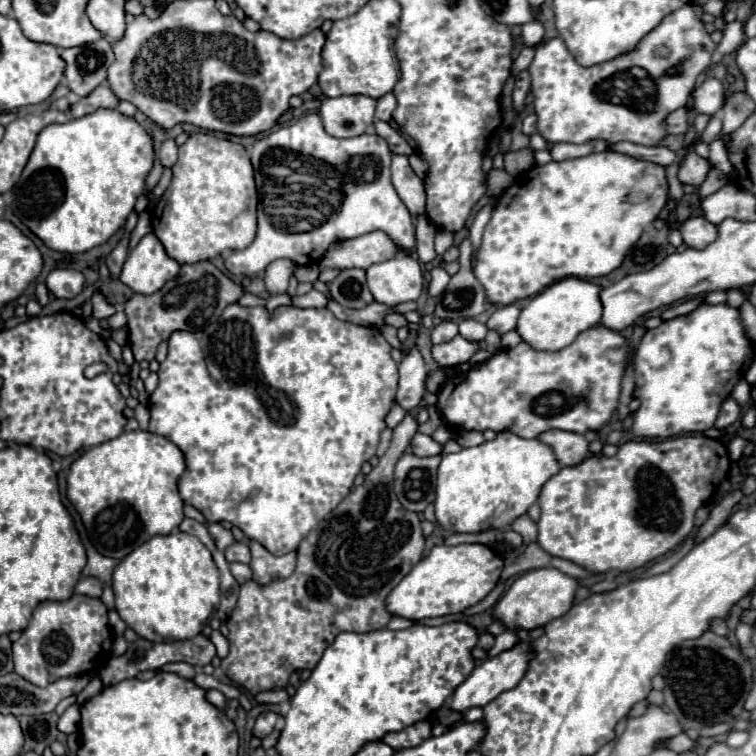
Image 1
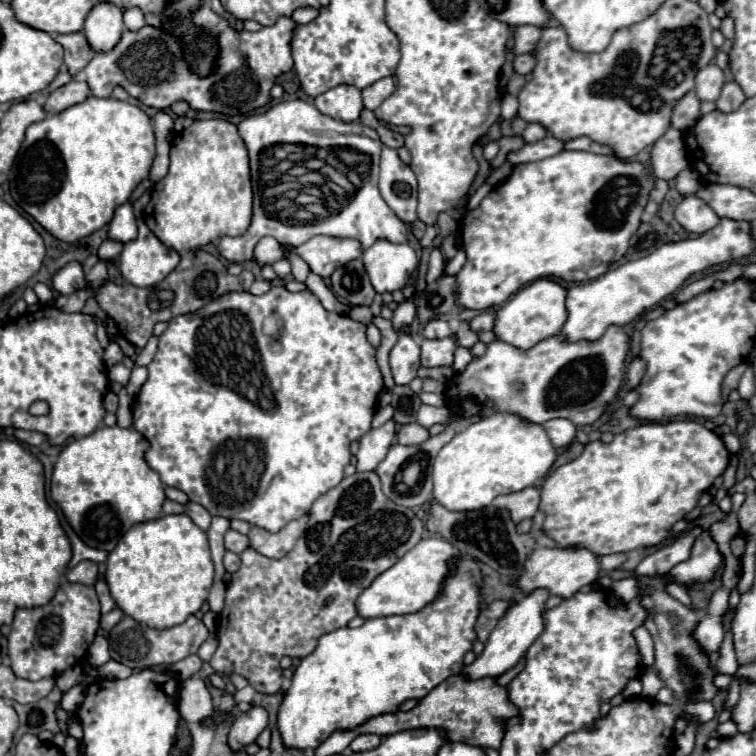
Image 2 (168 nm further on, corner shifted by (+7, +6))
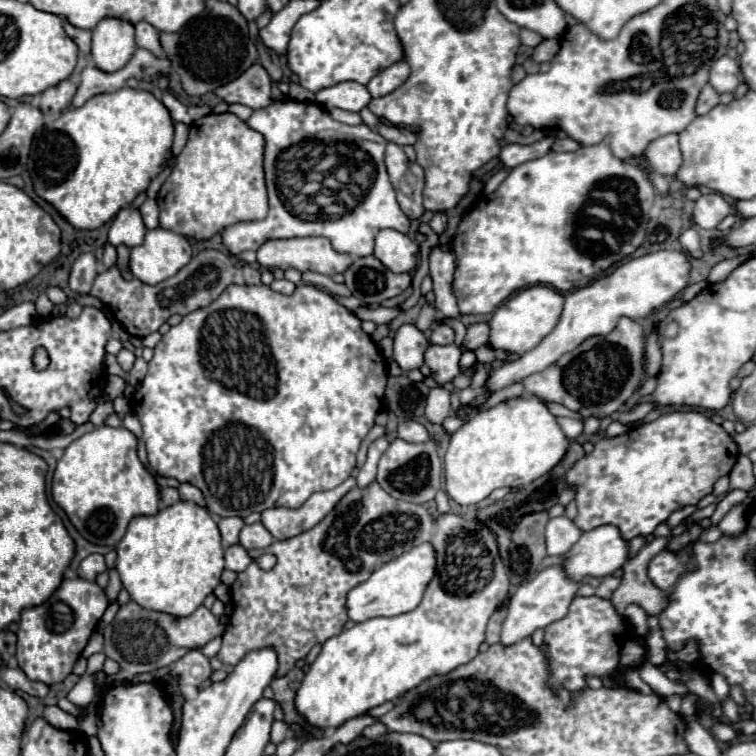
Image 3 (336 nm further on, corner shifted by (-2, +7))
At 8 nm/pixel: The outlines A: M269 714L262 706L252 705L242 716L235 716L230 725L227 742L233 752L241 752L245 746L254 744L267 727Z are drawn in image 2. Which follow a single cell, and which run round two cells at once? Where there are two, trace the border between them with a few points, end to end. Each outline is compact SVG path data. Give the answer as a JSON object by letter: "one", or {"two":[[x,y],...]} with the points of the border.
{"A":"one"}

